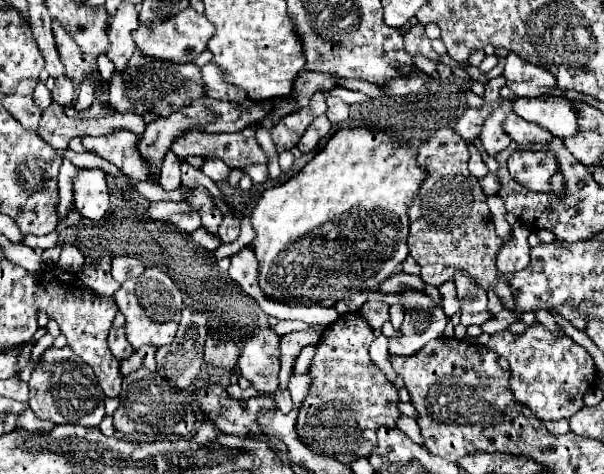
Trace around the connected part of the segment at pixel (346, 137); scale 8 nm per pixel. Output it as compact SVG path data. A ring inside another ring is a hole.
M341 128L299 174L281 186L267 188L251 214L257 232L253 250L259 260L259 276L267 296L291 306L339 306L337 302L343 300L343 296L377 288L387 280L409 256L407 208L427 178L427 170L417 162L417 154L415 146L397 144L391 132ZM298 256L315 256L315 264L309 264L313 260L298 260Z

